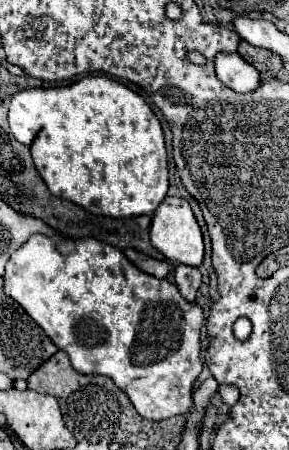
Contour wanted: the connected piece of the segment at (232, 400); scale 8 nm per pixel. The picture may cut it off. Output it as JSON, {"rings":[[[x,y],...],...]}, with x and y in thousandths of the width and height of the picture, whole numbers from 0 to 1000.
{"rings":[[[765,853],[758,856],[758,864],[751,864],[751,873],[765,878],[765,891],[779,900],[813,900],[820,887],[827,887],[827,867],[806,856]]]}

